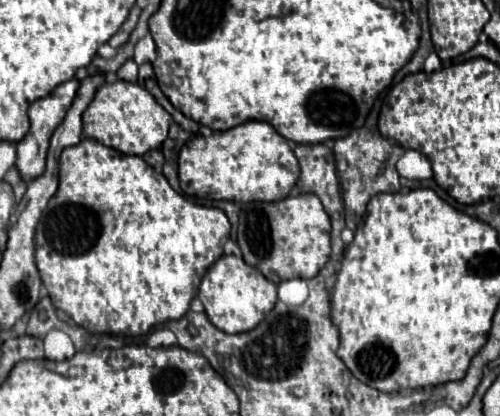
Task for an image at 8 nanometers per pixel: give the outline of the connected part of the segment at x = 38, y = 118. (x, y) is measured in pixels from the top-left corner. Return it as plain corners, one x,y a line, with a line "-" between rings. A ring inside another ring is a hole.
74,77
62,85
58,85
50,95
42,97
42,99
36,99
30,107
28,107
28,117
30,117
30,131
26,133
26,137
16,145
18,149
18,161
16,161
16,167
20,171
20,175
30,181
30,179
36,179
44,173
44,165
46,165
46,151
48,151
48,145
50,145
50,137
54,133
54,129
62,123
62,119
66,117
66,109
70,109
74,97
76,97
76,91
80,87
80,81

